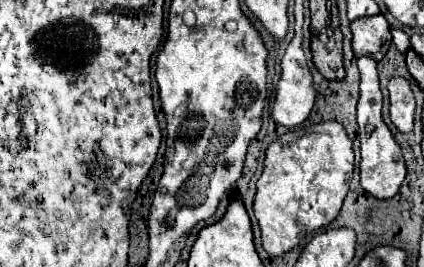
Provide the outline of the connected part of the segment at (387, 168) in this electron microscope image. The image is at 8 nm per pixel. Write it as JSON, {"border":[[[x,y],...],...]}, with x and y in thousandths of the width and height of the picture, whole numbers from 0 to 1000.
{"border":[[[870,210],[842,225],[851,277],[851,360],[842,390],[842,464],[847,464],[847,524],[851,524],[851,697],[884,742],[927,742],[941,719],[946,682],[955,674],[955,607],[946,584],[946,554],[932,532],[922,487],[899,442],[903,360],[894,337],[889,232]]]}

